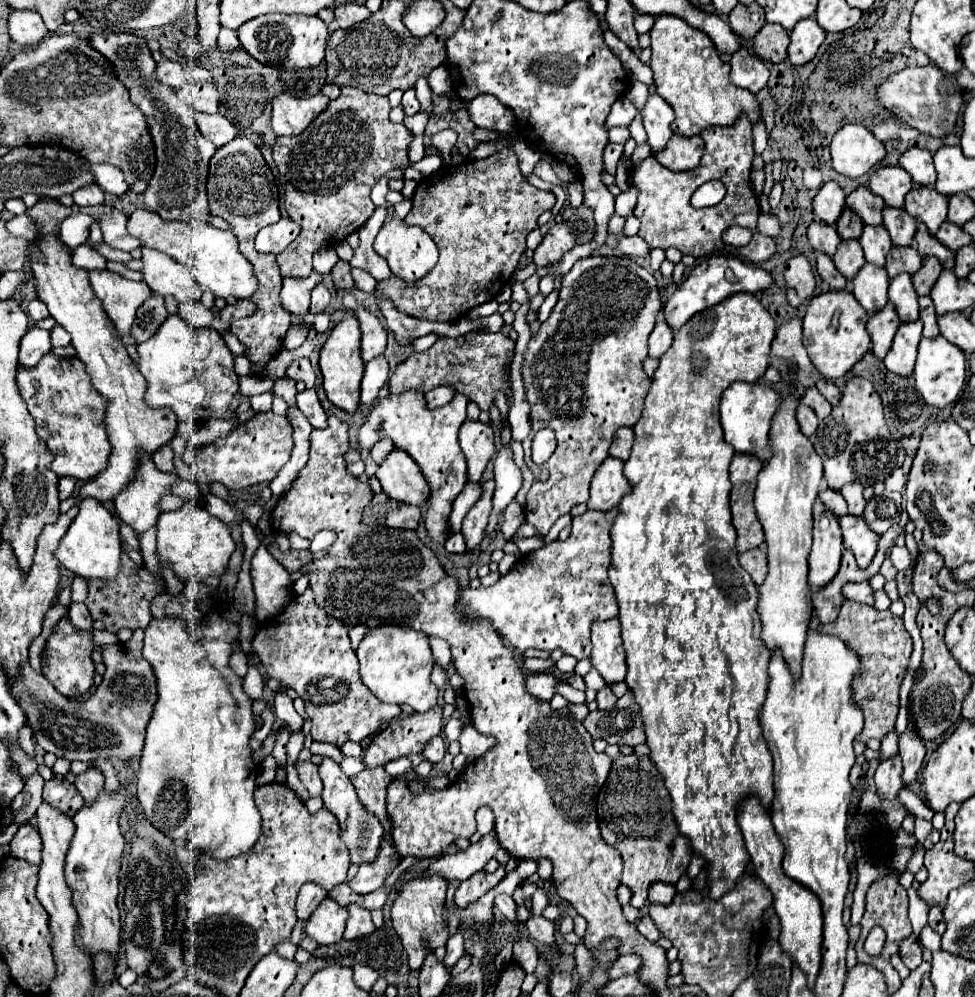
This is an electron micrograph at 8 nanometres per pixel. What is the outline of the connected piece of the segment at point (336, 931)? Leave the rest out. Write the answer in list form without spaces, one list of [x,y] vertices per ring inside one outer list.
[[[323,899],[323,903],[315,909],[311,919],[305,925],[305,933],[315,939],[319,945],[333,945],[341,941],[347,921],[347,907],[339,905],[333,899]]]

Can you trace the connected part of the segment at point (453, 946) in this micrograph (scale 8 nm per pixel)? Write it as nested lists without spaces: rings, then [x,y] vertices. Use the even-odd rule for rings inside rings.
[[[459,929],[459,931],[447,941],[447,953],[445,953],[445,959],[443,959],[445,969],[451,971],[451,969],[457,965],[457,961],[461,959],[461,955],[463,955],[463,933],[461,933],[461,929]]]

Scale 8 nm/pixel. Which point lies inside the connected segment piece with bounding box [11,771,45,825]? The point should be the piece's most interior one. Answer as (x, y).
(23, 805)

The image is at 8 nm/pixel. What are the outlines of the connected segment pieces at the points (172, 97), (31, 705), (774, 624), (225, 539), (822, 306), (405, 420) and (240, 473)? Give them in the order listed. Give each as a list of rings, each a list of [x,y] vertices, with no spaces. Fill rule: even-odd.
[[[105,33],[105,35],[91,35],[91,45],[103,53],[117,69],[119,79],[131,93],[131,101],[145,113],[147,125],[151,129],[155,141],[155,155],[157,167],[149,187],[145,189],[145,203],[161,215],[163,219],[175,221],[209,221],[209,203],[207,203],[207,175],[209,175],[209,161],[217,147],[205,139],[195,125],[195,111],[183,109],[179,95],[161,85],[155,77],[155,61],[143,37],[135,33]]]
[[[133,631],[133,637],[127,643],[115,643],[103,649],[107,671],[103,673],[103,681],[97,691],[83,703],[57,693],[45,675],[37,675],[33,667],[25,663],[21,679],[13,683],[11,693],[27,715],[27,723],[33,727],[37,745],[69,761],[95,761],[99,757],[117,757],[127,761],[139,757],[145,727],[157,703],[157,677],[149,663],[141,659],[141,643],[143,631]]]
[[[785,397],[771,431],[773,457],[765,463],[757,479],[755,509],[765,529],[767,539],[767,563],[769,573],[763,585],[759,585],[757,613],[761,619],[761,641],[769,651],[779,649],[793,679],[801,673],[801,659],[805,649],[805,635],[813,619],[813,607],[809,599],[807,583],[807,559],[811,551],[811,527],[813,527],[813,503],[823,479],[823,461],[815,453],[811,441],[799,431],[795,413],[799,399]]]
[[[185,501],[177,511],[161,513],[157,529],[157,557],[171,565],[179,581],[193,579],[197,583],[205,583],[209,577],[223,575],[227,561],[235,551],[227,525],[193,501]]]
[[[847,289],[827,291],[809,301],[803,317],[803,345],[807,347],[811,363],[825,379],[843,377],[869,351],[871,339],[865,329],[867,319],[869,313]]]
[[[405,391],[403,395],[389,395],[381,399],[369,413],[363,427],[359,429],[361,447],[371,449],[373,443],[379,441],[381,437],[391,437],[397,449],[409,453],[415,459],[430,487],[425,527],[427,527],[427,535],[435,543],[445,543],[447,537],[451,535],[449,515],[453,511],[453,501],[467,483],[467,461],[457,439],[459,427],[465,421],[467,403],[469,403],[467,397],[457,393],[447,405],[431,411],[425,407],[425,397],[421,393]]]
[[[273,411],[255,413],[247,423],[237,425],[229,437],[219,439],[219,441],[205,445],[201,449],[201,453],[195,459],[195,467],[193,467],[195,483],[207,483],[207,485],[209,483],[223,483],[229,491],[241,491],[241,489],[271,481],[277,475],[277,471],[289,461],[289,455],[293,449],[293,437],[291,435],[293,435],[293,427],[289,433],[289,421],[285,415],[275,415]]]

